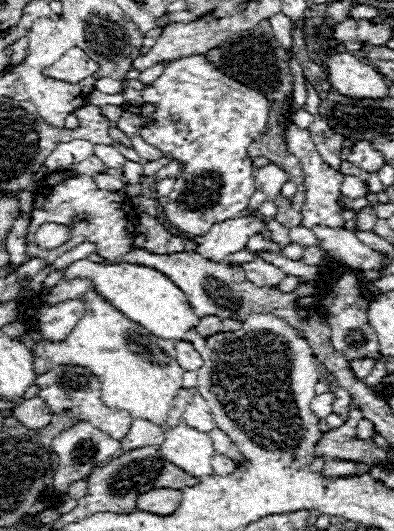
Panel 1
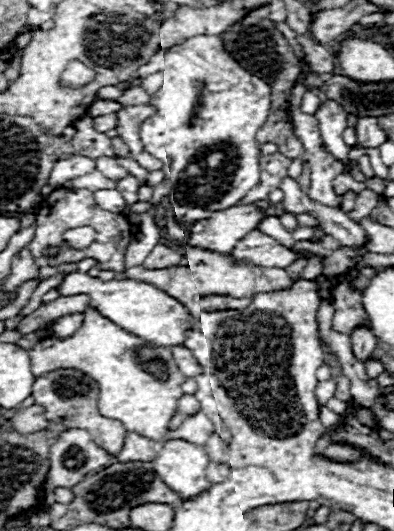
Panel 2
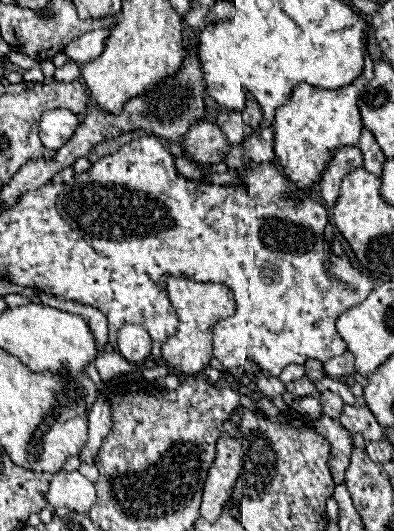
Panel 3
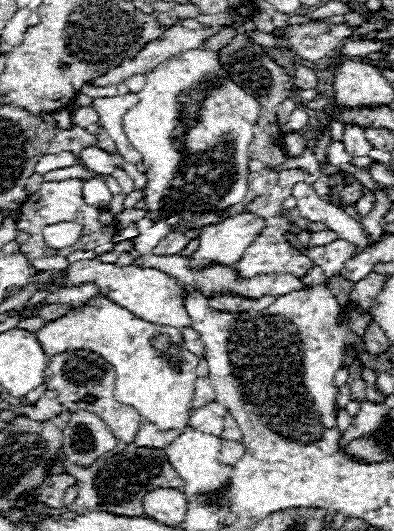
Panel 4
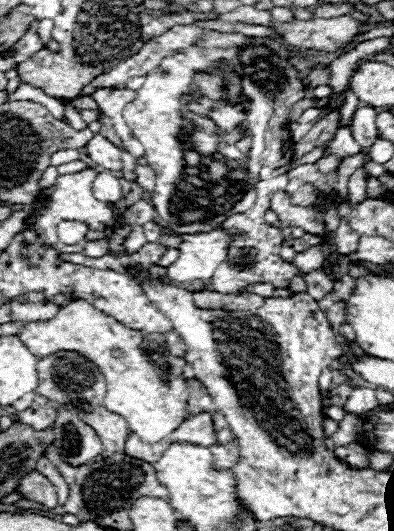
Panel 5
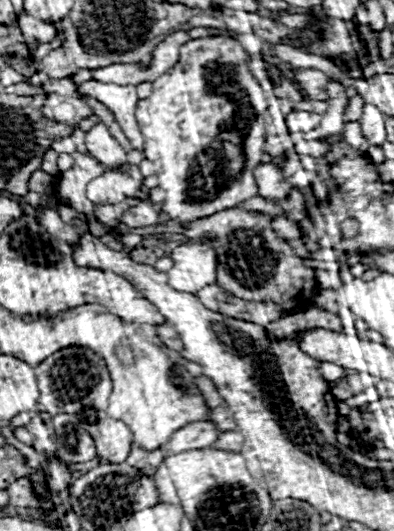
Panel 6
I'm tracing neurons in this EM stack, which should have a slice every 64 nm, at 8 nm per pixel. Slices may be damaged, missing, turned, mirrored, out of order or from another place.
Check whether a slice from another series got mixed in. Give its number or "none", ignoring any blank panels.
3

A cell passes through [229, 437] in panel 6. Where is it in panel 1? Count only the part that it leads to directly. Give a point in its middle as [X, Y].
[222, 466]

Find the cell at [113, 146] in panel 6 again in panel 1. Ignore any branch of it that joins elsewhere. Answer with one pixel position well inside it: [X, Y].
[107, 154]

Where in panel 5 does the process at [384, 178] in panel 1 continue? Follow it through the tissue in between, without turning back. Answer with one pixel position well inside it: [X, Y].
[382, 152]

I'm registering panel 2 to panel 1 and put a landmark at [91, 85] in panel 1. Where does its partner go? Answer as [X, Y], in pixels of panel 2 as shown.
[94, 94]

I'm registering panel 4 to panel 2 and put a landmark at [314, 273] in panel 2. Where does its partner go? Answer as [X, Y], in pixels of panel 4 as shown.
[328, 279]

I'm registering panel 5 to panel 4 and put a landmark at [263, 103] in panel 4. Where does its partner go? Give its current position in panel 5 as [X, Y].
[277, 103]

